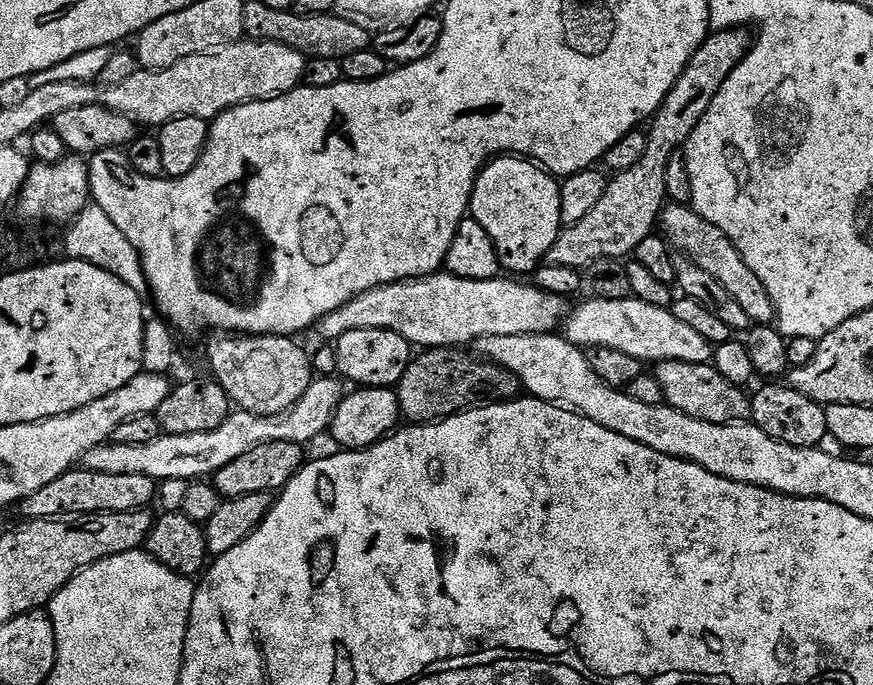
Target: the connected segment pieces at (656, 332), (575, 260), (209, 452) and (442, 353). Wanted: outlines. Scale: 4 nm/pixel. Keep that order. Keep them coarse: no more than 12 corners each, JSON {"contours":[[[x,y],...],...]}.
{"contours":[[[589,299],[566,338],[645,362],[713,363],[714,345],[671,308]],[[721,28],[647,125],[646,154],[561,227],[547,263],[587,270],[657,231],[666,172],[754,43]],[[313,379],[288,412],[233,411],[202,434],[107,443],[86,472],[200,482],[266,442],[327,433],[343,379]],[[459,347],[412,359],[405,421],[436,424],[521,395],[513,372]]]}

